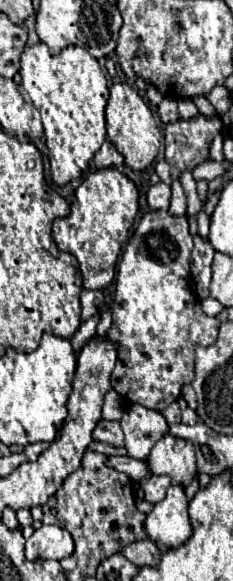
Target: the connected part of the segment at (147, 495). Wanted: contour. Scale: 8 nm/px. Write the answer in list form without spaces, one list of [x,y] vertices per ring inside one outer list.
[[[150,475],[148,479],[142,481],[142,491],[144,491],[144,499],[148,503],[158,503],[164,499],[166,489],[170,487],[170,479],[168,475]]]

